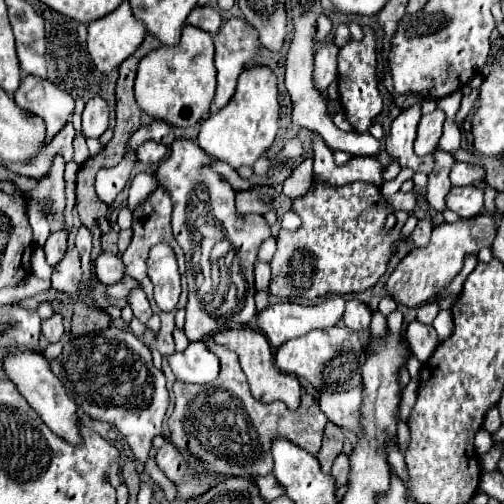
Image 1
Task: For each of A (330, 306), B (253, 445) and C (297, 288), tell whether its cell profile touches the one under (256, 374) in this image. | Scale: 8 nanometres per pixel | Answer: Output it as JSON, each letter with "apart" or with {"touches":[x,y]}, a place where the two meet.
{"A":{"touches":[267,340]},"B":{"touches":[248,382]},"C":"apart"}

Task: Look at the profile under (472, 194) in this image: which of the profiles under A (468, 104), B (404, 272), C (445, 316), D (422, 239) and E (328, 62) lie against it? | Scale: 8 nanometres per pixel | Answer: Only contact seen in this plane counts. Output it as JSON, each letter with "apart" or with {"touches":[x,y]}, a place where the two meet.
{"A":"apart","B":{"touches":[472,217]},"C":"apart","D":"apart","E":"apart"}

